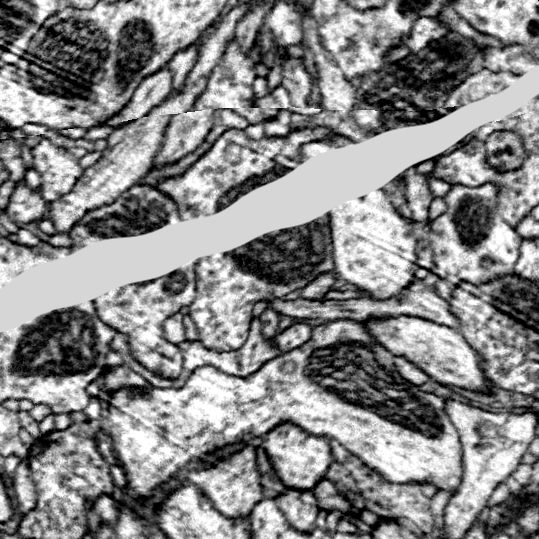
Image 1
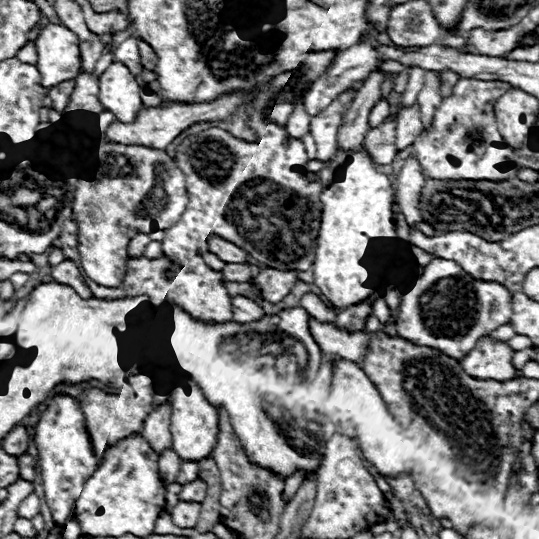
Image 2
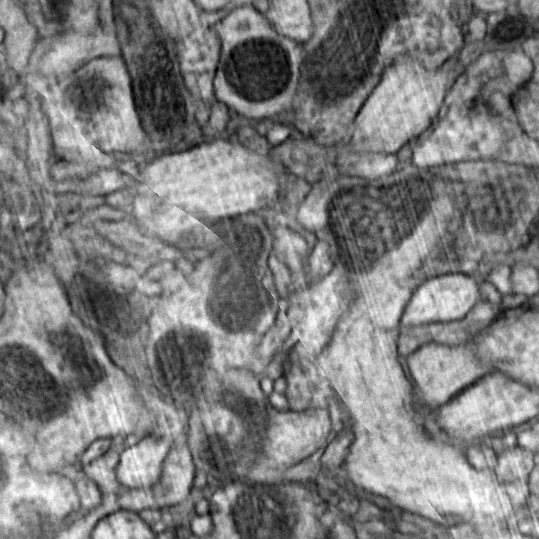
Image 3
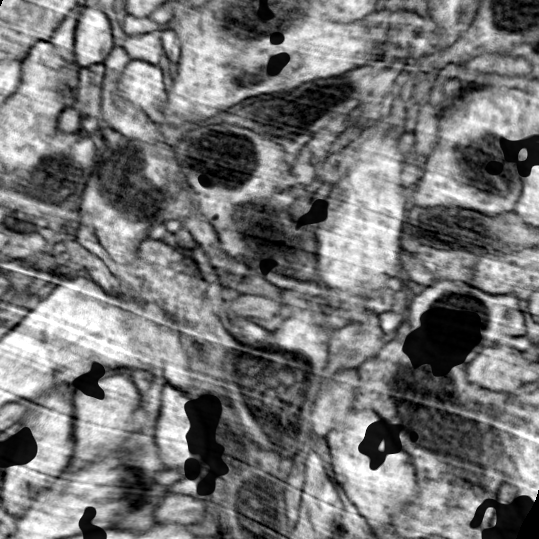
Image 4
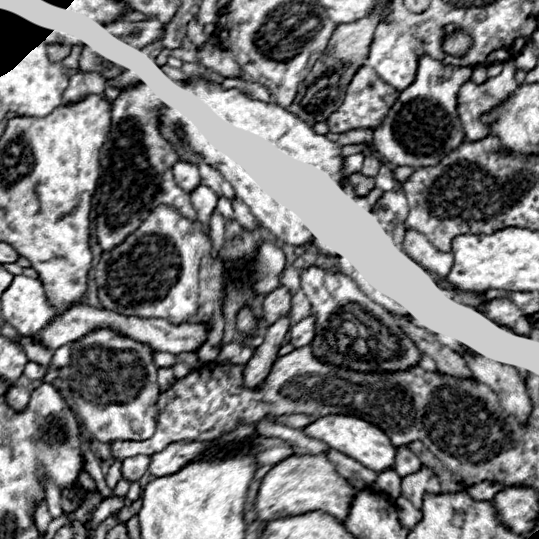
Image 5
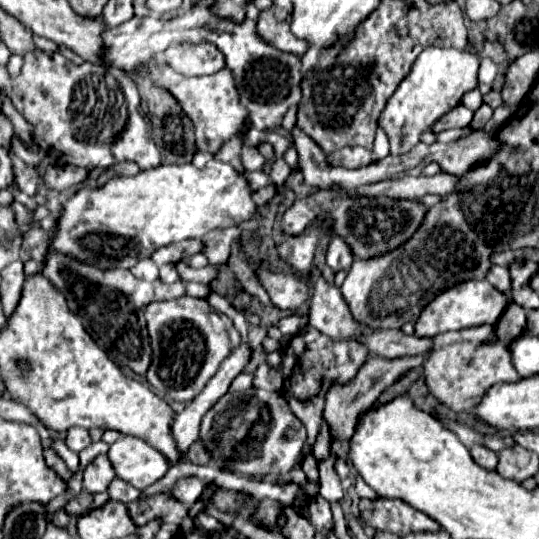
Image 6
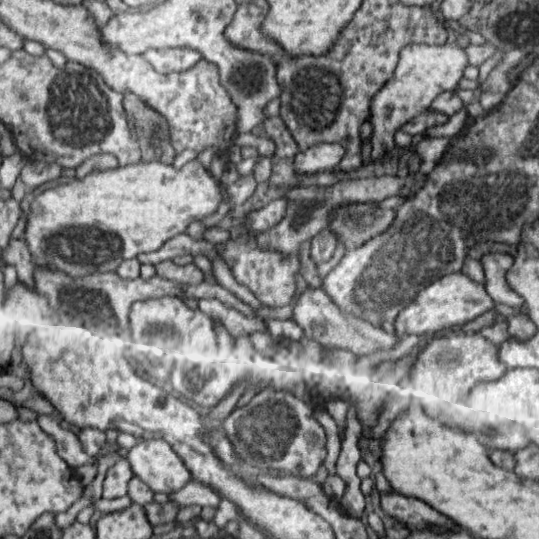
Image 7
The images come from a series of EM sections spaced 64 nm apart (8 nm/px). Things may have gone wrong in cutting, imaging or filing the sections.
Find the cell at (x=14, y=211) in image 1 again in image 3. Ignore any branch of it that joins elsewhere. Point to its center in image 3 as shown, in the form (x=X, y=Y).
(x=177, y=472)

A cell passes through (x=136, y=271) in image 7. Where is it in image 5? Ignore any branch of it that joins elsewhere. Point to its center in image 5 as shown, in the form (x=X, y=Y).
(x=186, y=174)

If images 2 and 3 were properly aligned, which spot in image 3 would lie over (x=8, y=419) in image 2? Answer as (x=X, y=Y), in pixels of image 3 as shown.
(x=465, y=475)

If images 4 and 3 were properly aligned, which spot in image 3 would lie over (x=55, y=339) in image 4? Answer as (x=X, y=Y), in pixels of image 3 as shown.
(x=404, y=454)

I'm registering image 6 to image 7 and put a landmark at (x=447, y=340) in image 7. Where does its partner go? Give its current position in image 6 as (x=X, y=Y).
(x=467, y=343)

